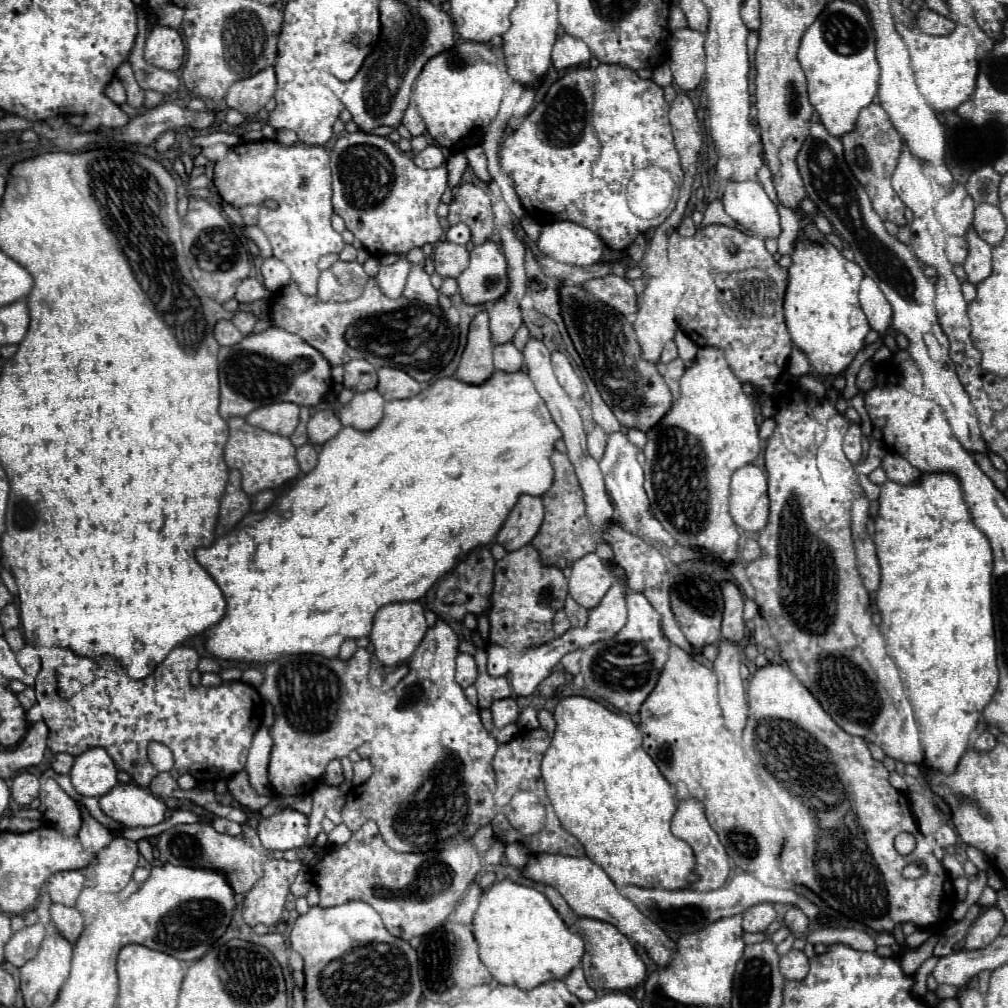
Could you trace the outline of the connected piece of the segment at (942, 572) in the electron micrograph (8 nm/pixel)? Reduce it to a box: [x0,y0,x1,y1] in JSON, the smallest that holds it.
[875,473,999,773]

